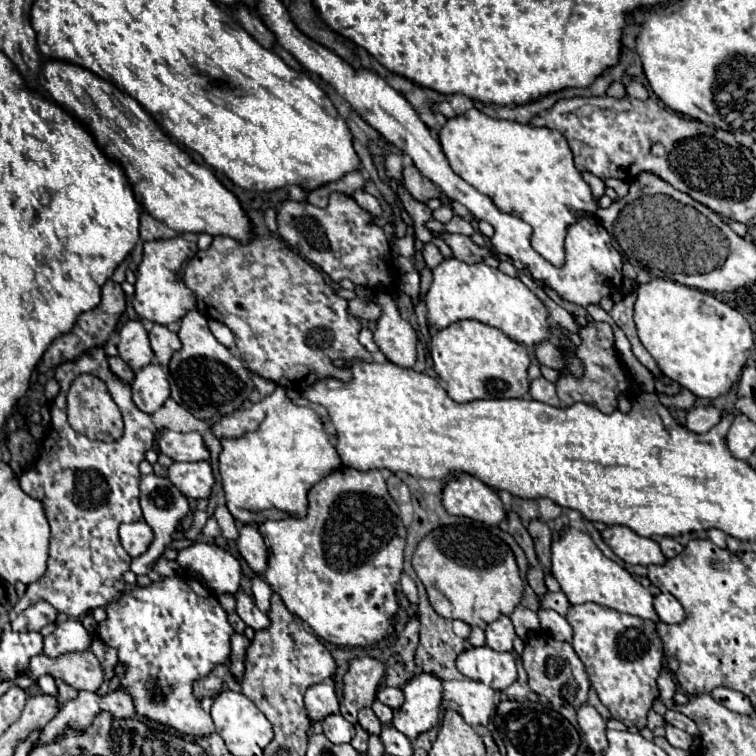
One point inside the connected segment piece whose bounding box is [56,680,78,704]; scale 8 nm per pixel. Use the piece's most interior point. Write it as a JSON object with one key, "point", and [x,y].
{"point":[66,692]}

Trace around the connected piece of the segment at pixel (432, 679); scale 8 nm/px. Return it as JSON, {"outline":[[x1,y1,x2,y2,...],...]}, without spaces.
{"outline":[[418,674,404,686,404,704,394,710,392,726,408,738,416,738,438,724,442,682,434,674]]}

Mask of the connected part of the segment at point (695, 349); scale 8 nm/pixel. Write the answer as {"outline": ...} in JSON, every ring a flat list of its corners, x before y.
{"outline":[[654,278,648,284,640,284,636,290,636,306,634,306,634,322,638,330,638,338,650,356,656,360,662,374,670,376,682,388,690,390,700,398,720,398,728,394,732,384,738,380,750,350,754,348,754,334,750,330,748,320,728,304,716,300,712,294,706,294,696,288,688,288,684,284,676,284,674,280]]}

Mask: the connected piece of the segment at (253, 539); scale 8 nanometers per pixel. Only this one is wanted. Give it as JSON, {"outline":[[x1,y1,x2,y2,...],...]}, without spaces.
{"outline":[[242,526,240,538,238,538,238,552,248,562,248,566,256,574,264,574,268,566,268,550,264,546,264,540,256,526]]}

